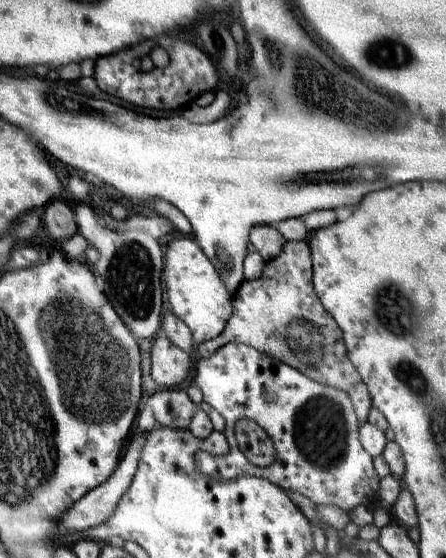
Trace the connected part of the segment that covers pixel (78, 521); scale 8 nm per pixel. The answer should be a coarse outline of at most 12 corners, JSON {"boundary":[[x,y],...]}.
{"boundary":[[136,429],[118,468],[58,518],[85,532],[113,515],[136,474],[146,434]]}

